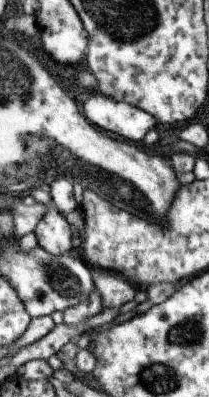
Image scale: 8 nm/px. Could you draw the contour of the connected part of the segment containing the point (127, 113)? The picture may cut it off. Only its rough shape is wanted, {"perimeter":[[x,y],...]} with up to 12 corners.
{"perimeter":[[102,94],[82,109],[94,126],[140,142],[157,123]]}

